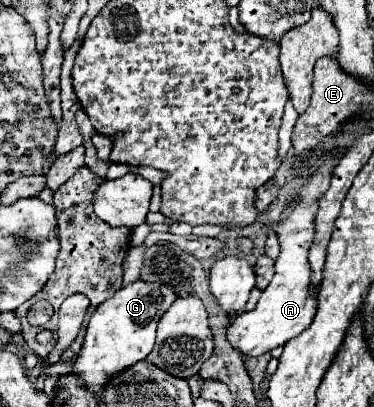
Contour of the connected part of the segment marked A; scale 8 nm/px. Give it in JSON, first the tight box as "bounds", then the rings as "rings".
{"bounds":[228,153,338,357],"rings":[[[328,153],[318,161],[316,173],[306,179],[306,185],[298,189],[298,201],[292,203],[284,211],[284,219],[278,223],[278,241],[280,241],[280,257],[276,261],[276,275],[270,281],[270,285],[262,291],[262,297],[258,305],[252,311],[236,315],[236,319],[228,327],[228,341],[230,345],[248,357],[260,357],[264,353],[270,353],[276,347],[286,345],[292,337],[300,335],[314,319],[316,311],[316,293],[308,293],[310,283],[310,267],[308,267],[308,247],[312,245],[314,235],[314,215],[316,215],[316,203],[318,197],[328,189],[330,173],[338,159]]]}

